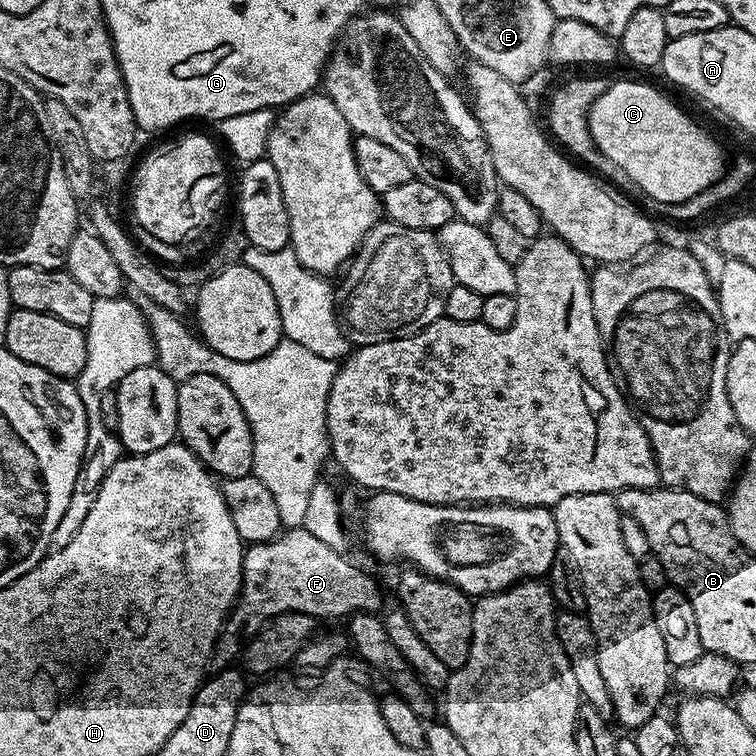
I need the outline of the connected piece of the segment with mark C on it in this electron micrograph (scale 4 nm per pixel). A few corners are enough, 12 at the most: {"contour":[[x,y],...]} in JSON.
{"contour":[[609,83],[588,112],[596,150],[660,206],[726,171],[670,97]]}

